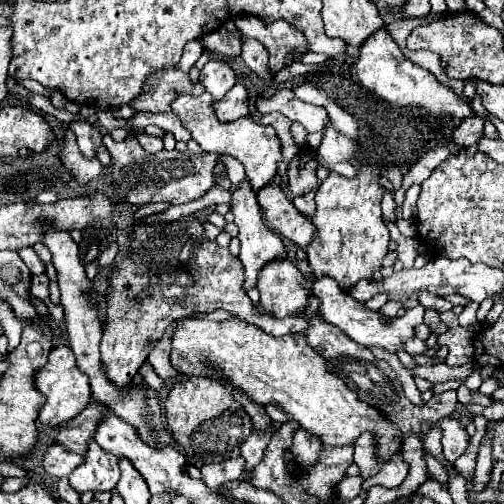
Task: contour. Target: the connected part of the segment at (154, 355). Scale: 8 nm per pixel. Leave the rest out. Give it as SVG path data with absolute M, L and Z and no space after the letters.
M175 324L169 326L169 330L163 334L163 338L155 344L153 352L149 354L149 364L153 366L153 370L163 378L163 380L175 380L179 376L179 372L171 366L169 362L169 354L171 354L171 334L173 334Z

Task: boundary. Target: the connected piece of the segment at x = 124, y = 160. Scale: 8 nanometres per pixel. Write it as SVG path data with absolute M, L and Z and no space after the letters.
M105 132L103 144L113 160L113 186L115 198L133 206L149 204L149 202L169 202L169 204L185 204L201 198L213 186L213 168L219 162L217 154L191 154L179 150L161 150L159 154L147 154L137 140L125 138L123 142L115 142L109 132Z

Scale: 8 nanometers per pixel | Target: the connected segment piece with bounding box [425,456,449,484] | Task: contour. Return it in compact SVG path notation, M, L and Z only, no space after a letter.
M425 456L425 460L427 460L427 468L429 468L431 478L437 480L439 484L447 484L447 482L449 482L449 474L447 474L445 466L439 464L439 462L437 462L435 458L431 458L431 456Z

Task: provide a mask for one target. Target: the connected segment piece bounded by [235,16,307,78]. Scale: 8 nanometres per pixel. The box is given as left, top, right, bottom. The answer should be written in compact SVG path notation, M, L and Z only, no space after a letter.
M239 16L235 18L237 30L243 36L257 38L269 50L269 70L275 78L281 68L285 68L287 56L293 54L293 60L301 60L307 52L307 40L303 32L295 30L287 20L275 20L271 24L255 18L255 16Z

